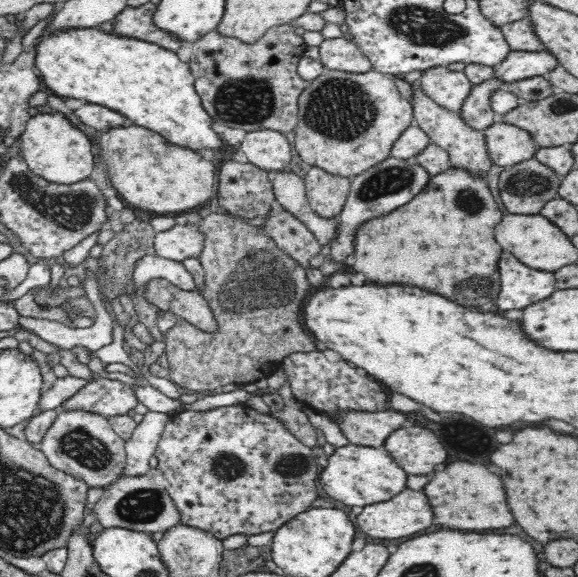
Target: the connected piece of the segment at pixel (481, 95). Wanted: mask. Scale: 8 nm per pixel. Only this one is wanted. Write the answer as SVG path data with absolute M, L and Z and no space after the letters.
M497 77L489 78L481 84L474 85L469 96L463 103L461 116L464 121L473 128L483 131L491 124L495 123L495 111L491 106L491 95L503 89L505 82Z

